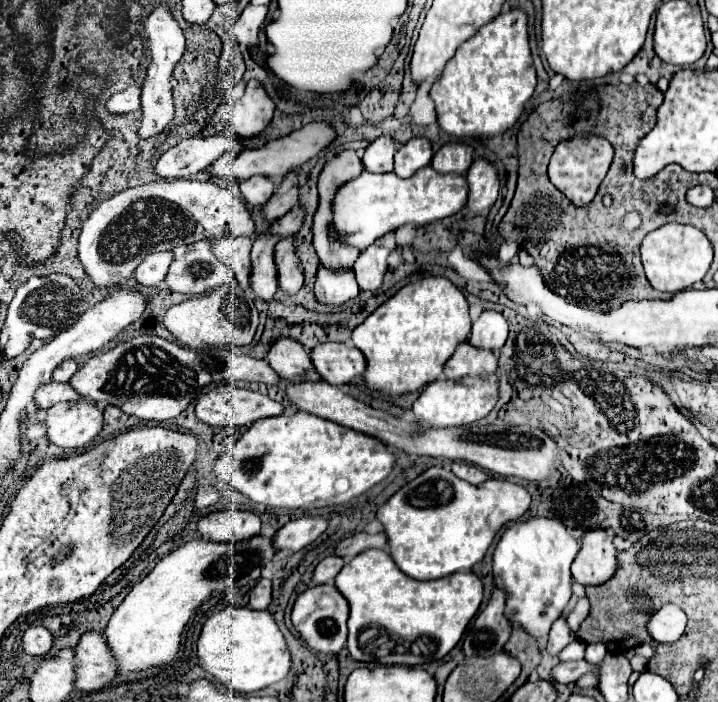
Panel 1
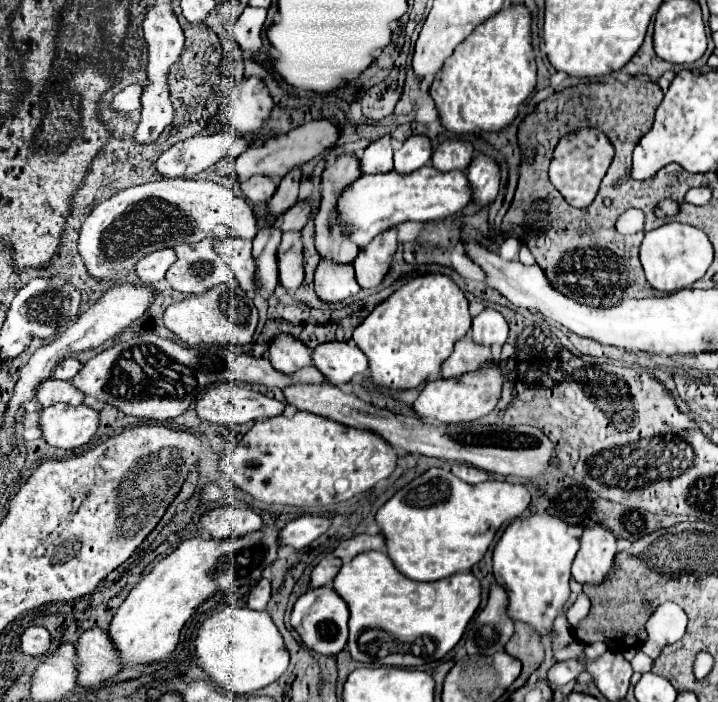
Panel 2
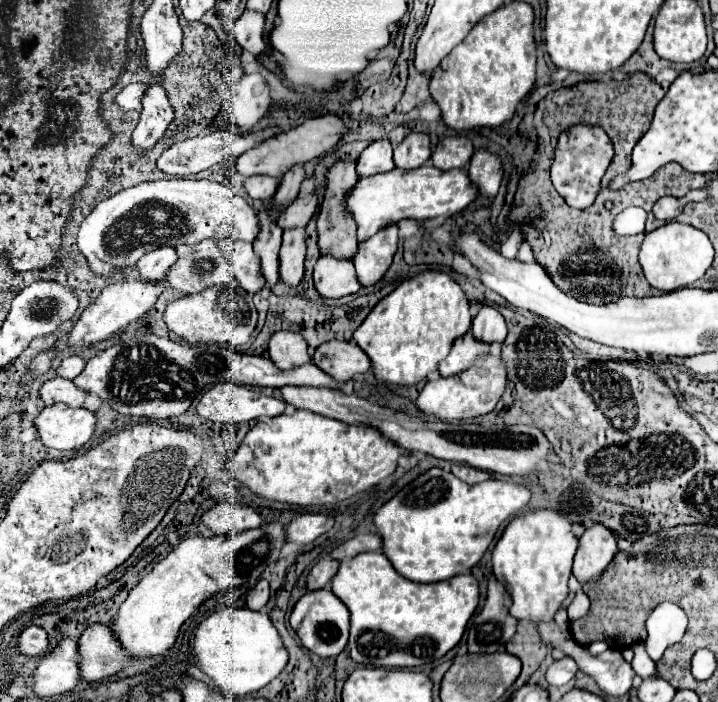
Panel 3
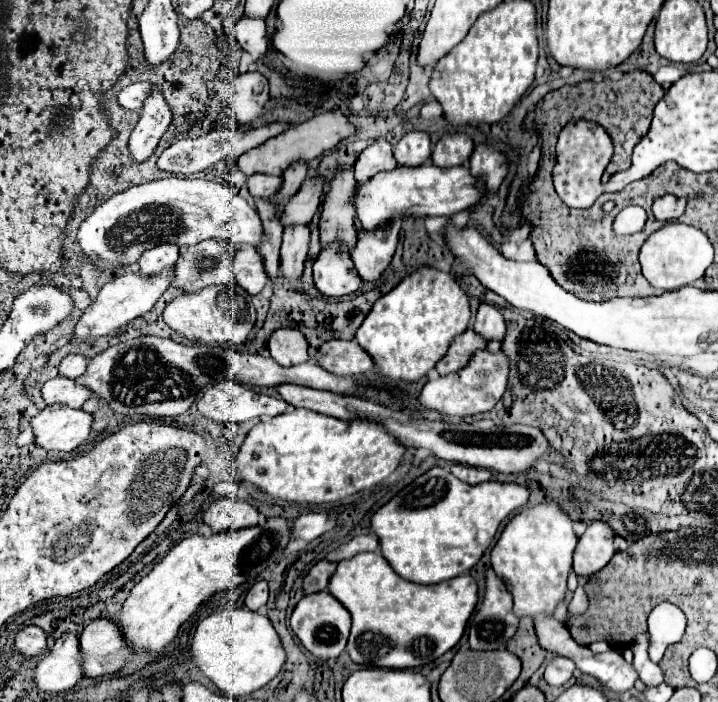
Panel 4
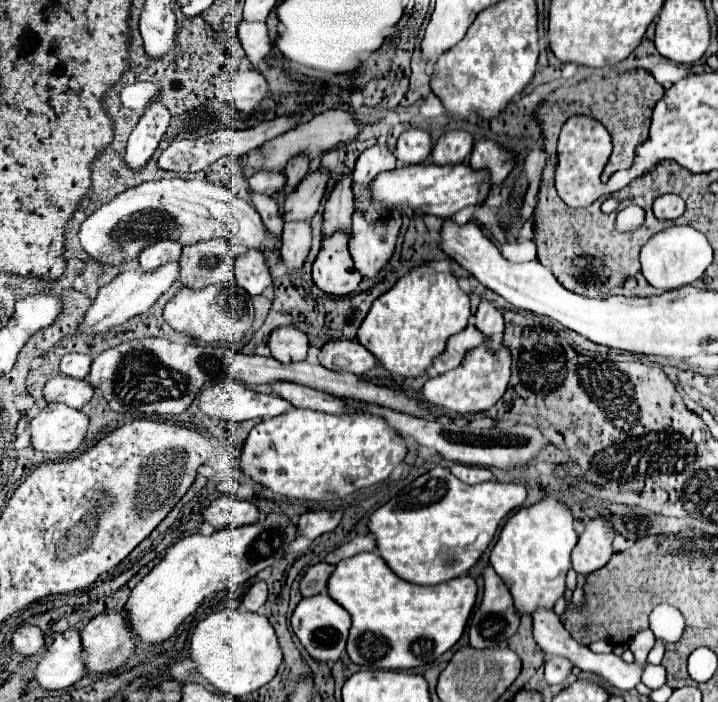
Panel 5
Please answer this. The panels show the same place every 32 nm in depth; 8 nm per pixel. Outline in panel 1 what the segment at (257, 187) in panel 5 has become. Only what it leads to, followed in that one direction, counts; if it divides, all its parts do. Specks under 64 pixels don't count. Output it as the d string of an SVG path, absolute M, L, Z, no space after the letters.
M254 176L254 178L248 178L244 182L240 182L240 194L242 198L246 200L246 204L250 204L252 208L254 206L264 206L270 196L274 192L274 184L270 178L260 178L260 176Z

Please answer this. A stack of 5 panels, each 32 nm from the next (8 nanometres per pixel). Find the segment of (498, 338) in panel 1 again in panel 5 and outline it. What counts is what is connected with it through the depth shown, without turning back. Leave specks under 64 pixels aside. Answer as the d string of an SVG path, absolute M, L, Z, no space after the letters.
M482 300L478 306L478 312L474 316L474 326L486 336L486 338L498 338L504 334L504 318L502 312L488 300Z

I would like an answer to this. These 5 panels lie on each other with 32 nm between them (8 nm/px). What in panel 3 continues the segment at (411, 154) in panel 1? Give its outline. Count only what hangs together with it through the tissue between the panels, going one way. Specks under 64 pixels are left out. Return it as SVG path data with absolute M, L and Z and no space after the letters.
M412 132L394 150L394 164L400 170L414 170L424 166L430 160L430 154L432 154L432 146L428 134Z

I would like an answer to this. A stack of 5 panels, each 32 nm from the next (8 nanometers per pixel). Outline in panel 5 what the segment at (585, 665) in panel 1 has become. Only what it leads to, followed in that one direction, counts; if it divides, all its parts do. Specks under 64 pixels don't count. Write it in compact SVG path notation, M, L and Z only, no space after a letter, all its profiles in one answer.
M544 656L544 666L546 666L546 682L548 684L562 684L570 674L572 674L572 662L562 656Z

